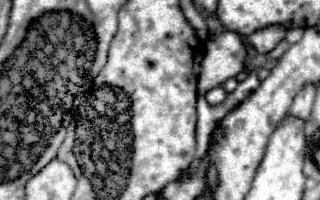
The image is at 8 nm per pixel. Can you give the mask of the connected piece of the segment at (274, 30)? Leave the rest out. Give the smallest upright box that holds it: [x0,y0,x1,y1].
[247,25,287,55]

